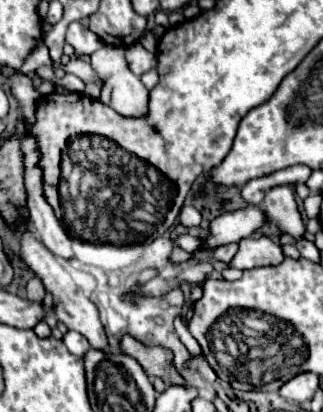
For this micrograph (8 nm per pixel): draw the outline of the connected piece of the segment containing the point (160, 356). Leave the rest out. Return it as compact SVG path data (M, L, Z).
M124 335L118 343L118 353L134 357L150 377L162 377L166 385L186 385L184 377L174 365L174 355L170 349L160 345L144 345L130 335Z

